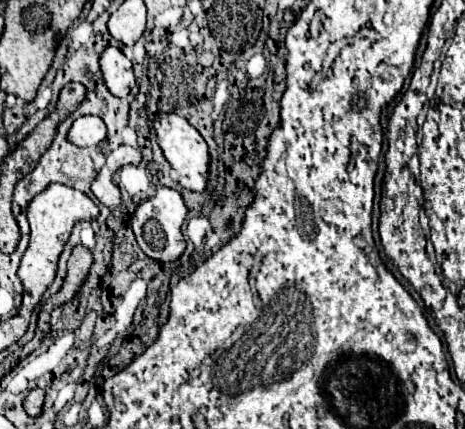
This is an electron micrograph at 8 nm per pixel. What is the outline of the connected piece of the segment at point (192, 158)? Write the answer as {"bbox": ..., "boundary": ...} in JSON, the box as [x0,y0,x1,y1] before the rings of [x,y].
{"bbox":[152,113,208,191],"boundary":[[[158,113],[152,121],[158,145],[166,157],[166,161],[180,173],[180,185],[190,191],[204,191],[206,189],[206,173],[208,173],[208,145],[202,135],[186,121],[186,117],[178,113]]]}

